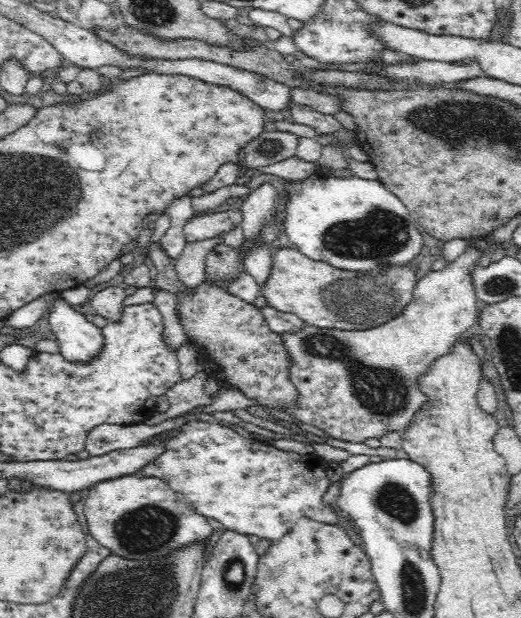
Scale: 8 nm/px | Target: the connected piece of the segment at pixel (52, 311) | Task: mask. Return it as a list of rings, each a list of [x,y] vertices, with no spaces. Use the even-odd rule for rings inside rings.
[[[62,297],[49,301],[46,317],[52,336],[67,360],[85,362],[101,348],[103,337],[99,327]]]

